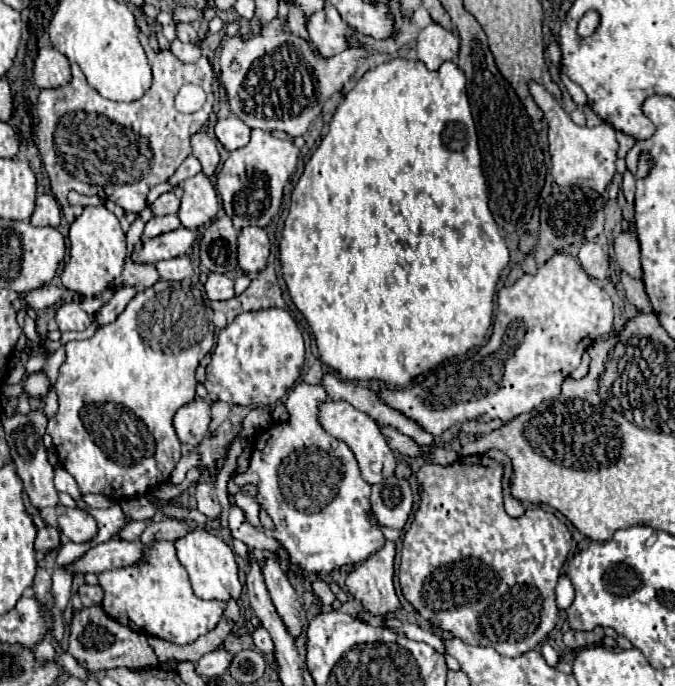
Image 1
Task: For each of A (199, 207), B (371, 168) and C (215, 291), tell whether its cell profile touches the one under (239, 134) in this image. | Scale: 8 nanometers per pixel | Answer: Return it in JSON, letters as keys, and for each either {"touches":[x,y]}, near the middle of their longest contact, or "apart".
{"A":"apart","B":"apart","C":"apart"}

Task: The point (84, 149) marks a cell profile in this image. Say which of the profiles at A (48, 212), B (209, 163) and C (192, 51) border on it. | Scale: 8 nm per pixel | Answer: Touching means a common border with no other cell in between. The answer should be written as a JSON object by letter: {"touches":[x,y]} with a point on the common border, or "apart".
{"A":{"touches":[57,202]},"B":{"touches":[190,138]},"C":{"touches":[182,60]}}

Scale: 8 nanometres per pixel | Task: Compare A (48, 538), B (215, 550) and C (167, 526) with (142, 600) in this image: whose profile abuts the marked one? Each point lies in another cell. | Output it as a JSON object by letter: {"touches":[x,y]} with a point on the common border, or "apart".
{"A":"apart","B":{"touches":[189,579]},"C":{"touches":[162,540]}}

